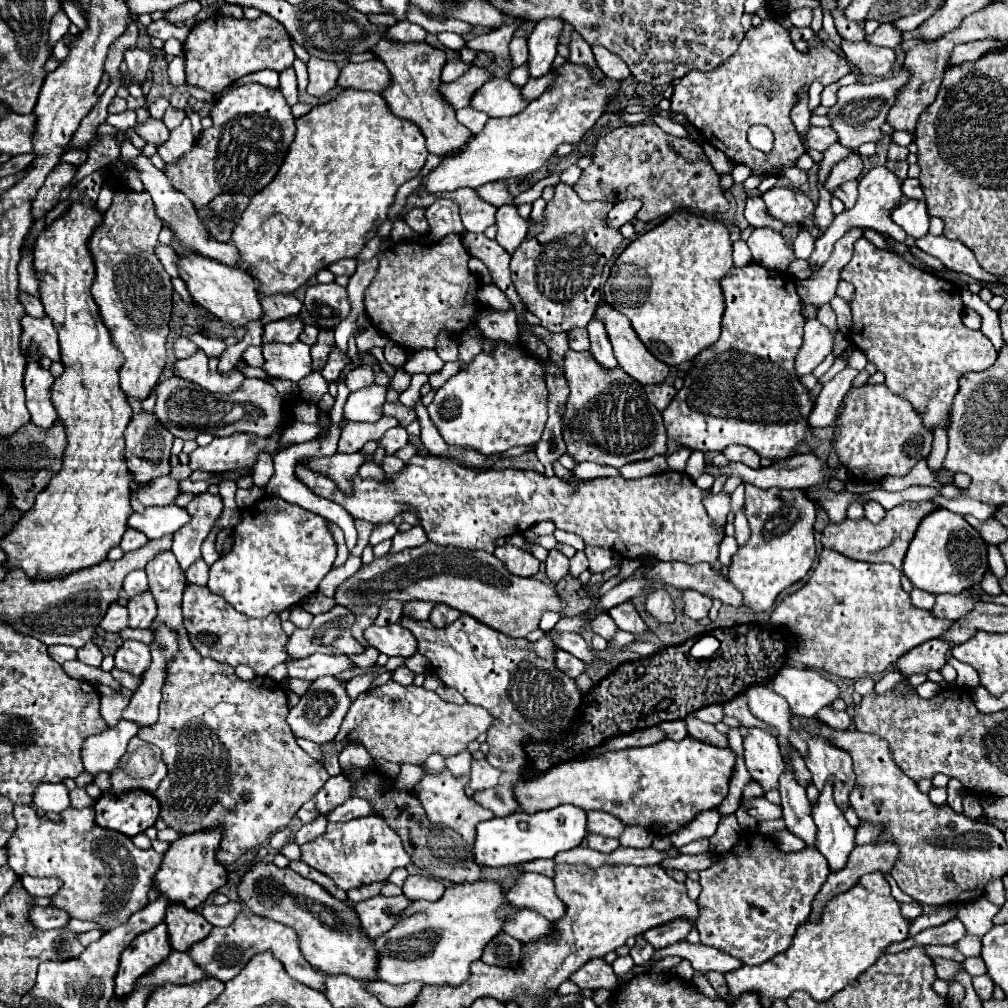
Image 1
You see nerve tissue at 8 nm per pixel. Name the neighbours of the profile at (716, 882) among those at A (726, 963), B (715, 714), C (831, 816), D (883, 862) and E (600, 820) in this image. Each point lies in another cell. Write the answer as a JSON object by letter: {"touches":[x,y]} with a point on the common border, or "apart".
{"A":{"touches":[722,952]},"B":"apart","C":{"touches":[824,857]},"D":{"touches":[817,893]},"E":"apart"}

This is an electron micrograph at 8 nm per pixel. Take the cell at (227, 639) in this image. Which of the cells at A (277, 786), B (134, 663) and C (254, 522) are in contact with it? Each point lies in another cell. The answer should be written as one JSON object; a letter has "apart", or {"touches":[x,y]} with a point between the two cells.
{"A":{"touches":[190,640]},"B":"apart","C":{"touches":[237,609]}}

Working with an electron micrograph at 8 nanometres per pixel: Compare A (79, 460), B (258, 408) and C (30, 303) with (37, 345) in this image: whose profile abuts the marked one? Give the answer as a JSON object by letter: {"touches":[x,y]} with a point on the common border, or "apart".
{"A":{"touches":[57,336]},"B":"apart","C":{"touches":[35,317]}}

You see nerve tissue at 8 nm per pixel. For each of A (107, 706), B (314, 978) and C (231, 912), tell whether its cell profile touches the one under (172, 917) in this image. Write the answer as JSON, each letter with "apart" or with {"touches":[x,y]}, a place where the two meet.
{"A":"apart","B":{"touches":[201,939]},"C":{"touches":[206,920]}}

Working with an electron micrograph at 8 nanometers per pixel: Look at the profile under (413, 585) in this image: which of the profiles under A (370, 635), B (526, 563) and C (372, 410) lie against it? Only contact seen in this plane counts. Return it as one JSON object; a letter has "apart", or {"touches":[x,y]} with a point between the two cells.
{"A":{"touches":[364,630]},"B":{"touches":[508,569]},"C":"apart"}

